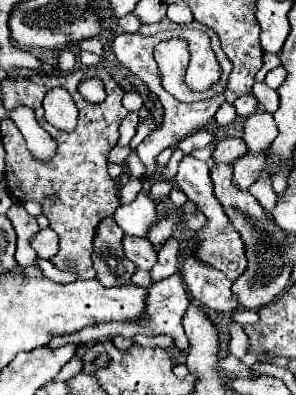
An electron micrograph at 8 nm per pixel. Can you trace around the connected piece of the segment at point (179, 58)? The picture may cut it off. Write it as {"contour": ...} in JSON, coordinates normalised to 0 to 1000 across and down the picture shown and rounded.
{"contour":[[[649,53],[635,68],[642,68],[642,73],[689,78],[689,84],[709,94],[716,129],[730,134],[730,149],[736,149],[736,159],[743,159],[747,192],[730,213],[693,230],[662,233],[622,210],[628,159],[635,159],[635,124],[628,124],[628,109],[622,109],[622,104],[547,104],[547,109],[527,114],[520,139],[527,139],[534,175],[541,175],[547,220],[554,220],[574,241],[601,246],[608,256],[649,261],[655,256],[709,248],[757,230],[777,180],[784,180],[784,159],[764,149],[750,119],[743,119],[743,104],[736,104],[736,94],[730,94],[730,84],[723,84],[716,73],[703,73],[696,63],[682,63],[682,58],[669,58],[669,53]]]}

